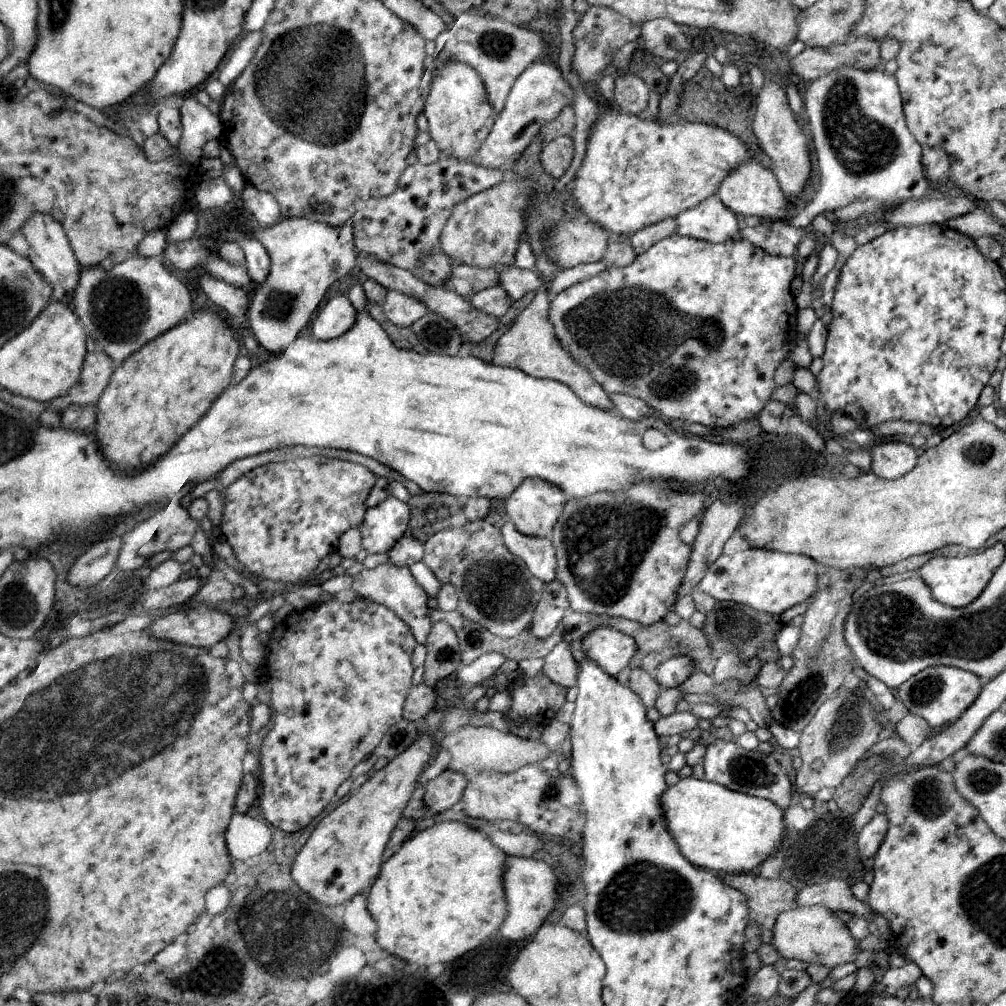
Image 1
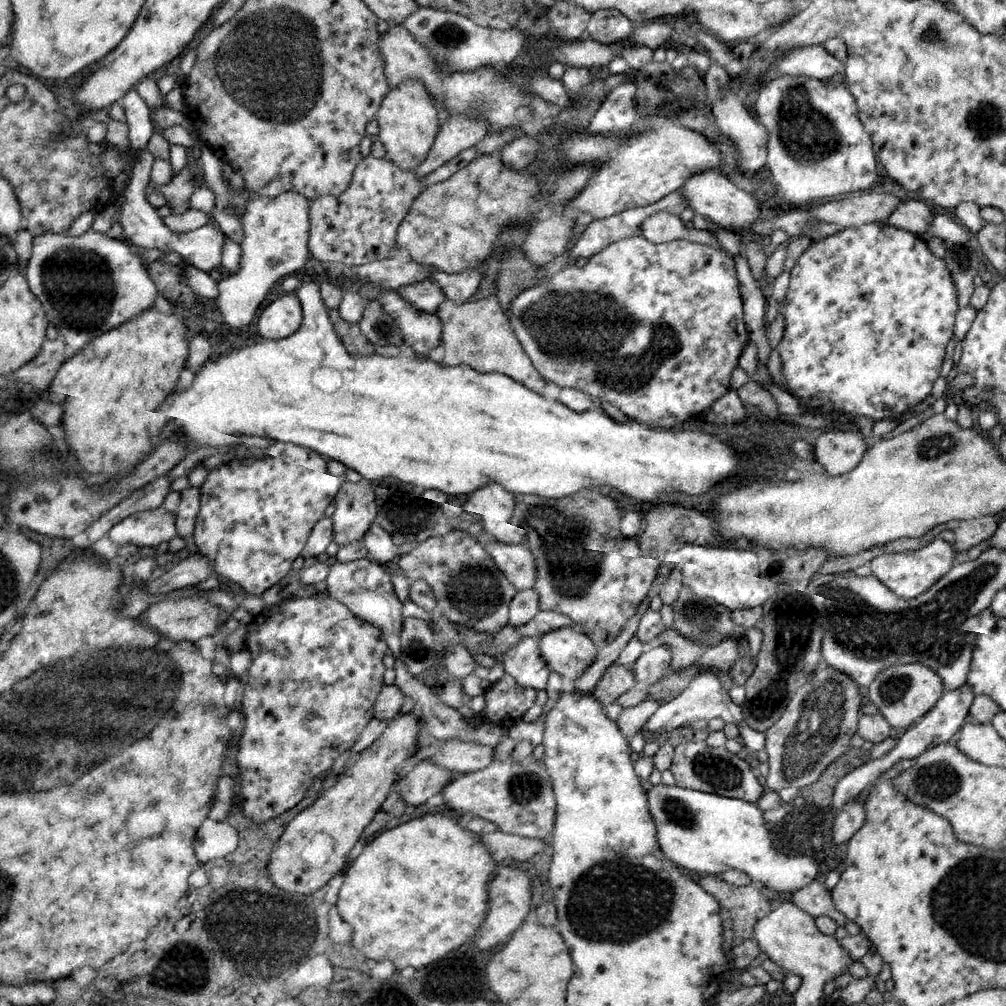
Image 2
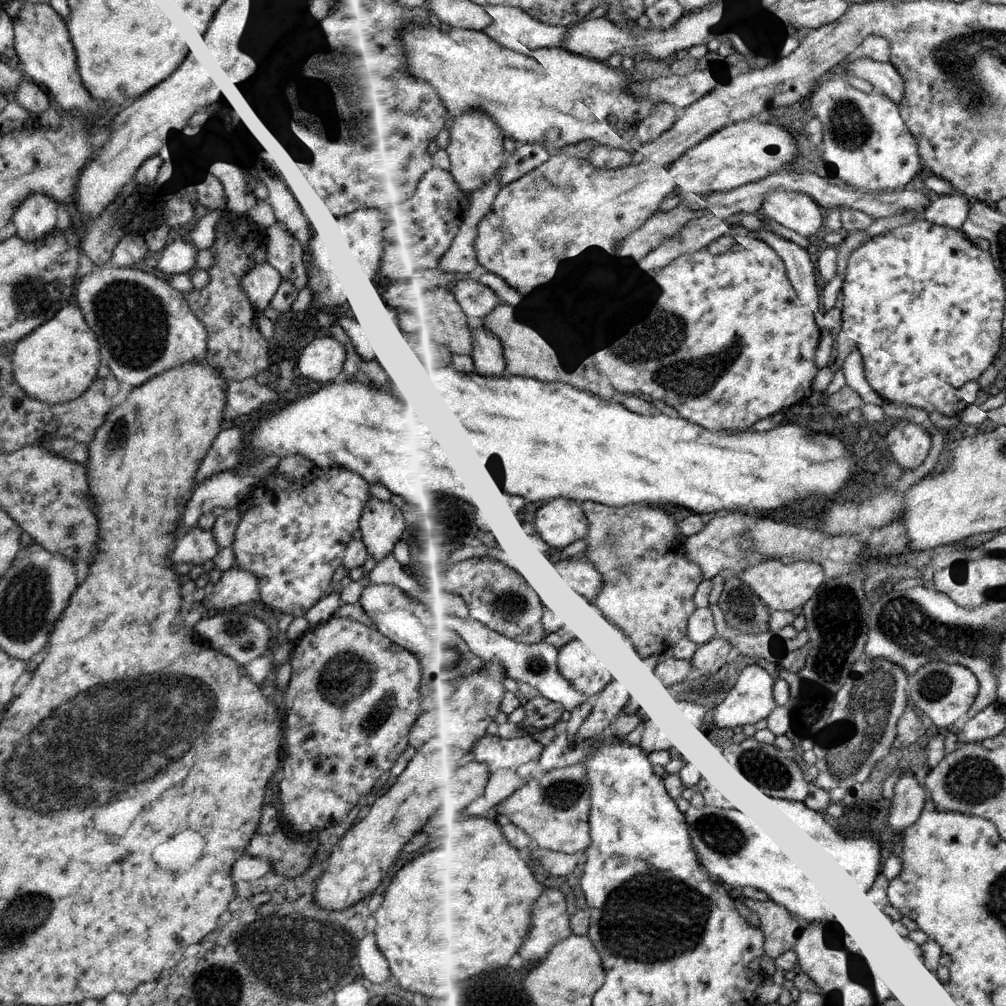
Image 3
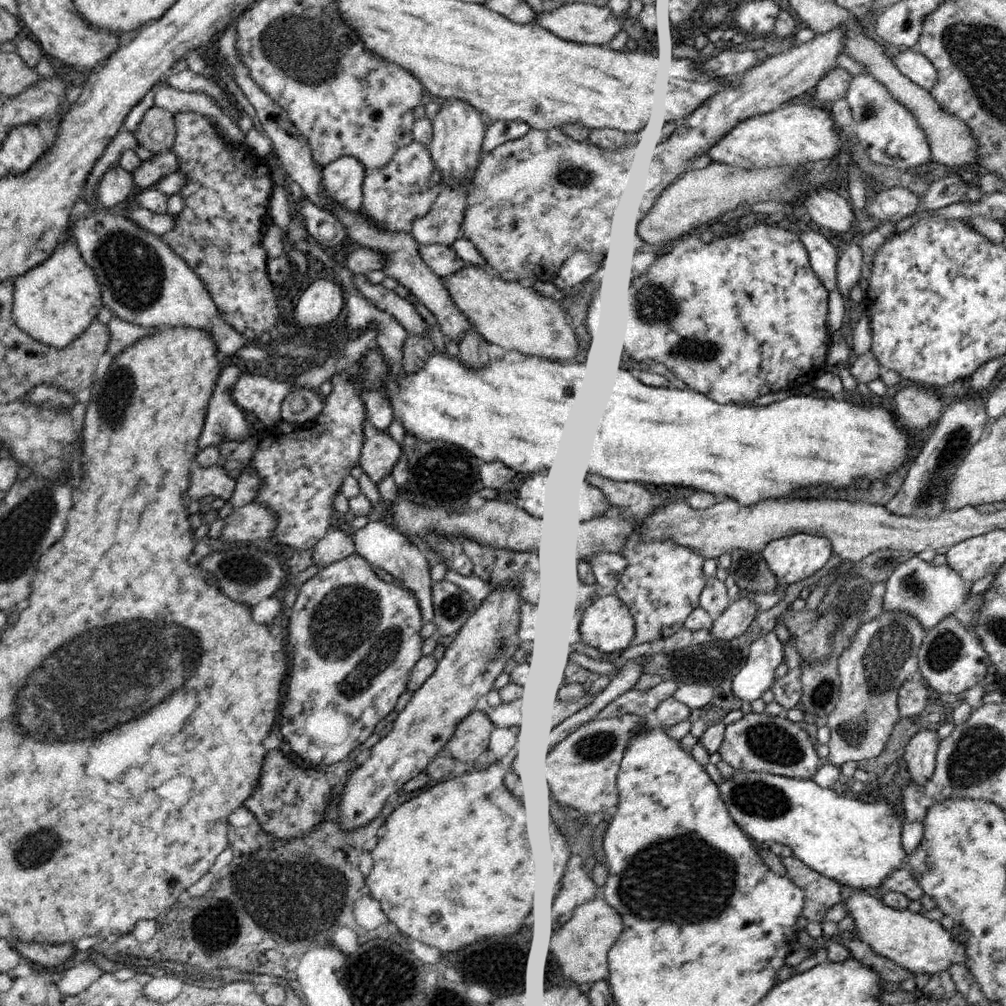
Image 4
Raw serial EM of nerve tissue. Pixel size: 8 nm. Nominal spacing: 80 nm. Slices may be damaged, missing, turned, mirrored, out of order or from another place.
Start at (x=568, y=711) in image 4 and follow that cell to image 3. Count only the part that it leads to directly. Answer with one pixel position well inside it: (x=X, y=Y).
(x=497, y=754)

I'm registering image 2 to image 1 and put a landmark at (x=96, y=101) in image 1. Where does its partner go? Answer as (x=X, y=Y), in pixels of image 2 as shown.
(x=55, y=78)

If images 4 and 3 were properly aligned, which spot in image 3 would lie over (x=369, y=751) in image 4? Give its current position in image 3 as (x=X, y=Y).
(x=377, y=807)

